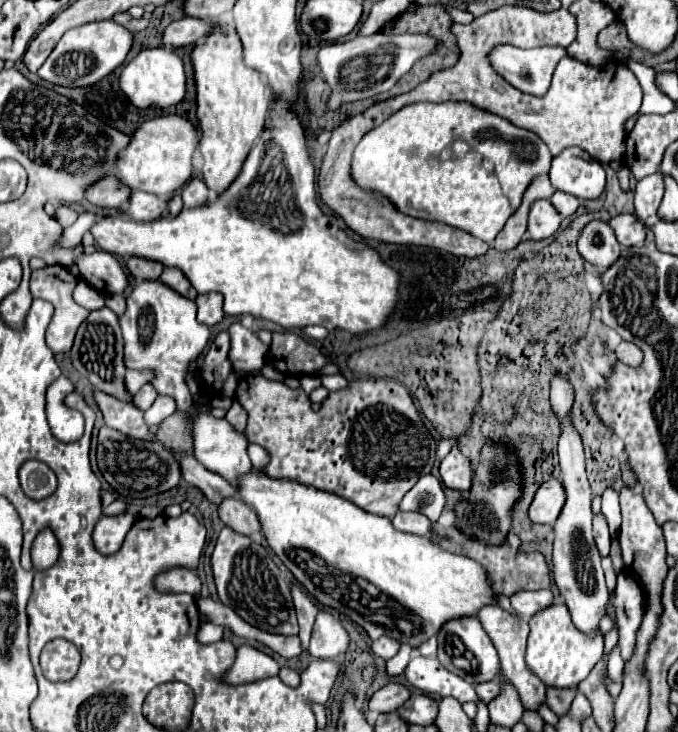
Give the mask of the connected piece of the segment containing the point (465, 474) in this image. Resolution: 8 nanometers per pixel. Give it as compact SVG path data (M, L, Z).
M452 446L450 454L440 462L440 476L448 488L468 492L472 488L474 472L468 458L464 458L462 452L456 446Z

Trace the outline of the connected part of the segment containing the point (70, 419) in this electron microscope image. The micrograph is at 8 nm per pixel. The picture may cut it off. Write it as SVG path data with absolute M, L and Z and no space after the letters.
M66 376L56 378L46 390L46 416L52 434L62 442L74 442L84 432L84 418L78 410L64 406L64 398L74 390Z

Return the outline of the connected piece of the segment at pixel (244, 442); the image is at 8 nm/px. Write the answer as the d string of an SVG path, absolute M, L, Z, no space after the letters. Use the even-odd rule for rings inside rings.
M196 416L196 424L194 424L194 456L196 460L210 468L212 472L218 472L220 476L224 476L230 484L234 484L236 476L240 476L242 472L248 472L252 468L250 458L248 458L248 438L244 436L244 432L238 432L228 420L216 420L214 416Z

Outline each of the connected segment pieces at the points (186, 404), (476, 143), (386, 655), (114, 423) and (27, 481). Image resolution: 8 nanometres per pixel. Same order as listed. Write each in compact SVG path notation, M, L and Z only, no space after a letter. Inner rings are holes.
M142 280L126 298L126 312L120 316L120 326L124 334L126 366L136 370L152 368L156 372L152 386L158 394L172 396L178 410L192 410L194 400L184 382L184 374L188 362L204 350L210 338L210 328L196 320L196 302L180 296L160 280Z
M416 102L400 108L396 114L384 120L382 126L370 130L354 150L352 176L362 188L378 190L386 194L398 210L418 216L432 218L456 228L470 232L472 236L492 242L504 228L506 220L520 208L526 188L536 176L548 174L552 154L538 134L518 128L512 122L476 108L470 102ZM458 130L472 130L468 134L468 144L474 148L468 154L452 154L454 138Z
M380 636L378 640L372 642L372 652L384 660L390 660L392 656L396 656L398 650L400 650L400 642L390 636Z
M94 390L94 400L104 416L104 424L130 436L130 438L140 438L140 440L148 440L152 438L152 434L148 432L148 426L142 418L142 412L138 412L138 408L120 402L114 396L106 396L100 390Z
M28 460L20 468L20 476L24 493L32 499L42 500L56 490L56 474L42 462Z

